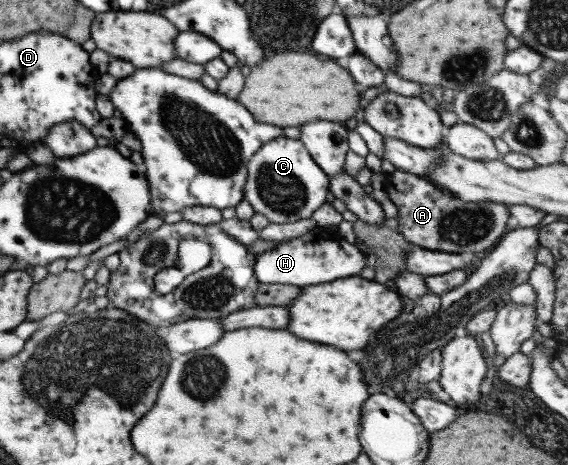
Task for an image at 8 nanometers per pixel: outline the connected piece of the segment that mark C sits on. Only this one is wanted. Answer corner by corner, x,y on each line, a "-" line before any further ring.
277,136
264,143
246,164
244,196
252,210
266,216
270,223
290,224
311,218
328,194
328,175
318,167
298,139

